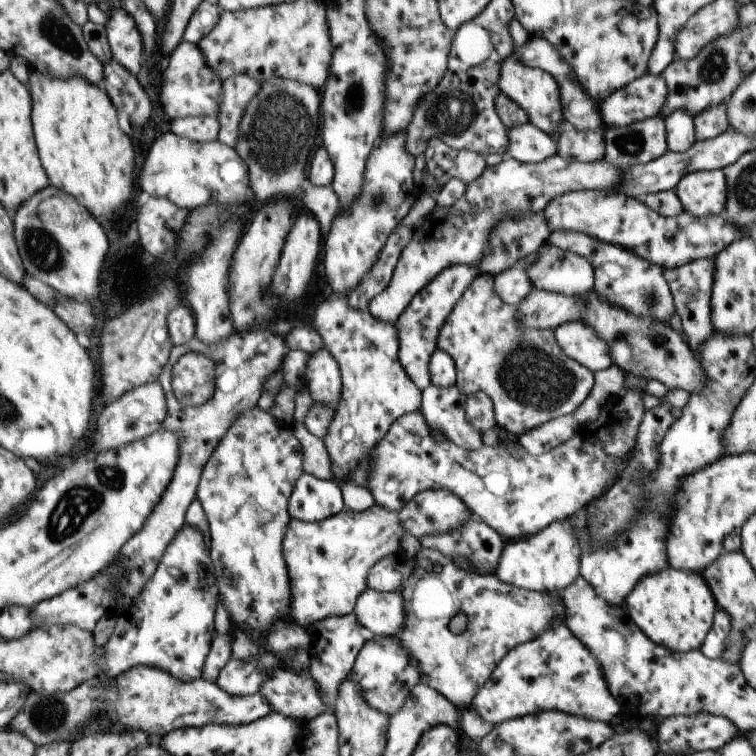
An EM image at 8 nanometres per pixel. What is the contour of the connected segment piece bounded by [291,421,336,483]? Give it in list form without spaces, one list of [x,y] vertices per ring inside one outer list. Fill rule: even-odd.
[[[291,421],[291,424],[294,438],[297,438],[302,447],[303,471],[318,480],[329,480],[336,483],[336,479],[331,473],[330,459],[322,440],[309,433],[303,423]]]

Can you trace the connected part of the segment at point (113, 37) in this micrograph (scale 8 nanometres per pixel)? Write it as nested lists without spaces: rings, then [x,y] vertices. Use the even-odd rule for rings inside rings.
[[[111,9],[104,25],[110,56],[135,77],[141,68],[142,41],[134,21],[121,9]]]

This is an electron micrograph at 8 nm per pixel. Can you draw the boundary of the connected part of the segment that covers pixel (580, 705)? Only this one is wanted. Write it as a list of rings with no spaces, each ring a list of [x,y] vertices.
[[[559,619],[534,640],[509,650],[468,708],[491,726],[553,710],[607,723],[619,713],[599,664]]]

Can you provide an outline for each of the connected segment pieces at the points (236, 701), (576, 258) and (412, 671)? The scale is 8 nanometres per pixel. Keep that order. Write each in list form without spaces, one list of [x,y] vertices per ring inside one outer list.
[[[135,666],[122,673],[109,685],[101,685],[96,678],[91,678],[67,693],[45,695],[44,693],[31,691],[25,698],[24,706],[21,706],[20,712],[14,717],[14,720],[11,720],[7,729],[13,729],[23,734],[37,748],[59,739],[67,739],[75,731],[79,732],[81,729],[84,729],[86,722],[97,713],[104,717],[109,717],[113,722],[117,721],[124,728],[138,729],[147,736],[151,734],[163,736],[176,729],[201,727],[214,723],[221,725],[247,725],[271,712],[270,705],[260,693],[235,697],[226,694],[215,683],[205,681],[202,677],[189,683],[183,683],[182,680],[179,681],[161,670],[147,666]]]
[[[543,244],[537,261],[525,269],[535,289],[583,297],[594,286],[594,271],[585,257]]]
[[[374,635],[371,640],[364,642],[347,676],[347,679],[352,679],[360,687],[366,704],[387,716],[399,710],[409,690],[420,683],[419,678],[416,663],[402,643],[395,637],[380,635]]]

